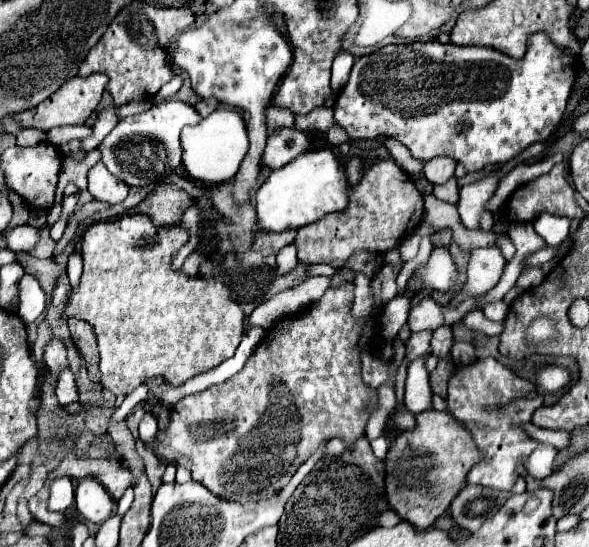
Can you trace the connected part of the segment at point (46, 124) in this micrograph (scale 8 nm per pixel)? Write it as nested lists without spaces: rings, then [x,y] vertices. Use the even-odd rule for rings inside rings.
[[[92,73],[90,77],[74,77],[68,83],[64,83],[64,87],[60,87],[60,91],[50,95],[38,107],[16,115],[16,121],[20,121],[20,125],[24,125],[24,127],[34,127],[40,131],[50,131],[50,129],[62,127],[62,125],[84,125],[86,119],[90,117],[90,113],[98,107],[106,83],[108,83],[108,75],[104,75],[104,73]]]

